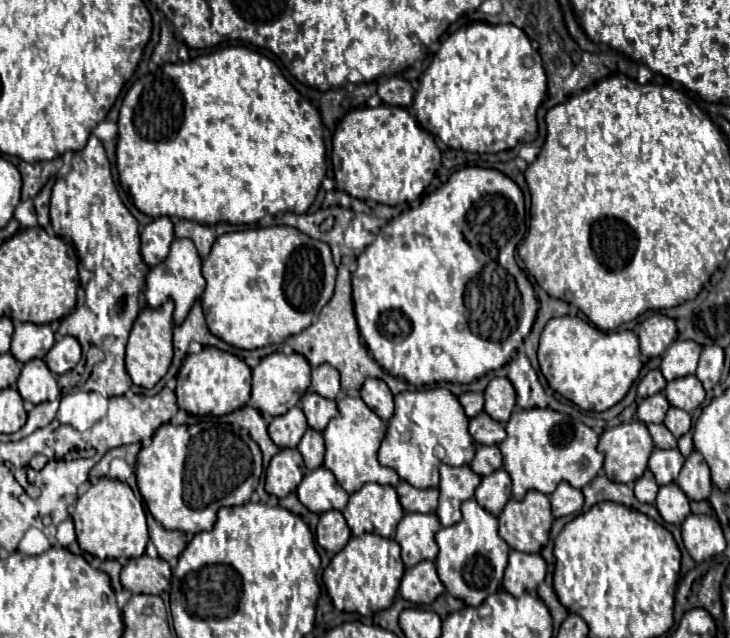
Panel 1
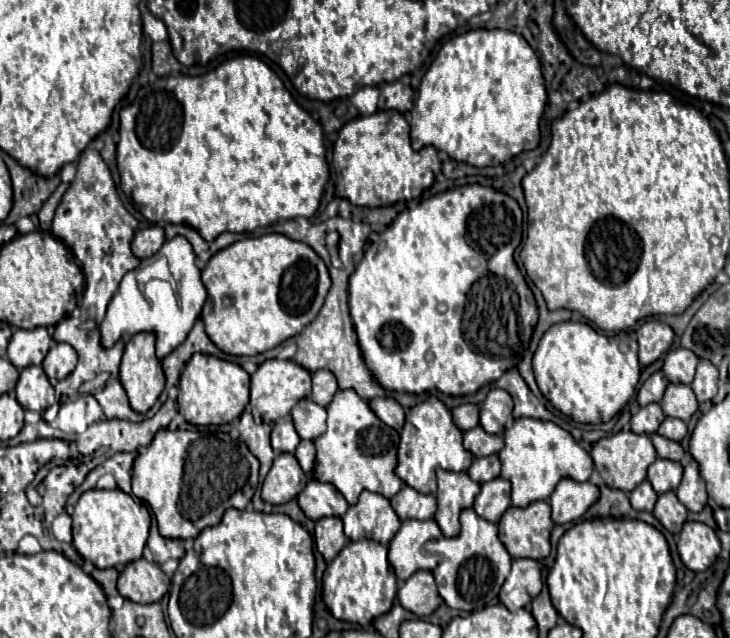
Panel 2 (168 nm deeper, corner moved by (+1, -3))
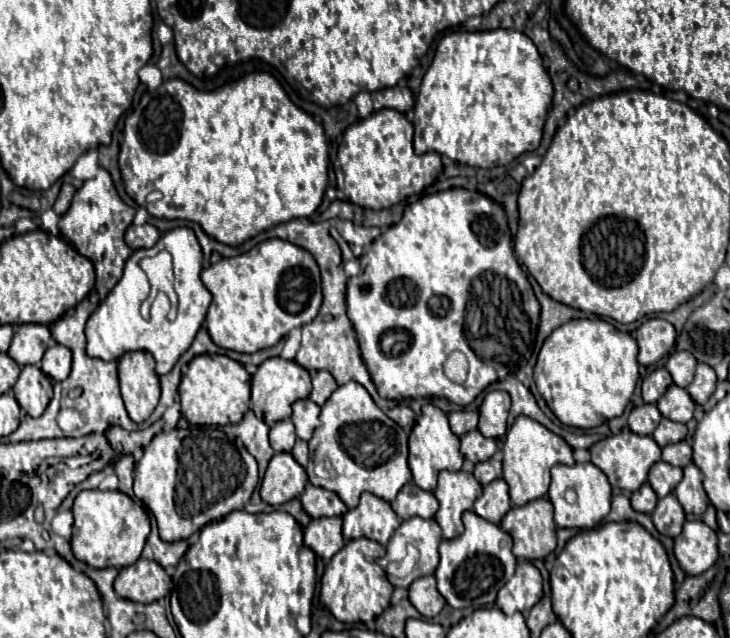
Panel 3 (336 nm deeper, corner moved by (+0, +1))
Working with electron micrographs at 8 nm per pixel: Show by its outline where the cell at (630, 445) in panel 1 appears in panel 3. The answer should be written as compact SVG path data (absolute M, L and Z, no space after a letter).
M624 427L620 433L610 435L598 441L596 445L592 445L590 453L592 453L592 463L604 471L612 487L634 491L648 479L650 467L660 459L660 445L650 435L636 435L628 427Z

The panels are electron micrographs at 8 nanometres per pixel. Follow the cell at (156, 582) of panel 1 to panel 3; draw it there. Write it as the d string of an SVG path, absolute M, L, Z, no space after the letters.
M138 559L134 565L120 569L114 591L130 601L138 603L152 603L168 595L172 587L170 575L150 559Z

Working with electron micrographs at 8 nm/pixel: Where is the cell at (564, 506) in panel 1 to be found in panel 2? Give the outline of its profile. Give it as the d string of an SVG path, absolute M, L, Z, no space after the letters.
M563 477L549 497L549 503L553 507L551 519L557 525L571 523L571 521L583 517L587 513L589 505L593 505L593 501L597 501L597 497L599 497L597 485L593 485L591 481L579 483L569 477Z

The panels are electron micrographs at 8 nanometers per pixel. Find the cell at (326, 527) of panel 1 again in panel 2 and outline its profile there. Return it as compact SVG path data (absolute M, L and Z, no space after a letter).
M323 517L315 523L315 547L325 557L325 561L333 561L337 553L347 545L347 537L343 533L343 523L339 517Z

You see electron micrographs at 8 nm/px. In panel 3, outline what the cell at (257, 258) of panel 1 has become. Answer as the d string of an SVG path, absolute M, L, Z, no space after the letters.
M266 239L250 251L220 259L202 271L212 293L206 329L218 347L256 353L276 345L290 329L310 323L322 305L322 283L316 259L284 239Z

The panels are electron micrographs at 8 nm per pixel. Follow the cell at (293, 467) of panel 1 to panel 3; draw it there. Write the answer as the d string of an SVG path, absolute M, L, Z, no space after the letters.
M276 453L270 459L266 475L260 485L260 497L268 505L282 505L298 497L308 483L306 471L292 453Z

